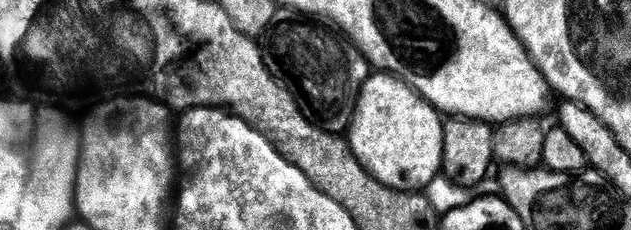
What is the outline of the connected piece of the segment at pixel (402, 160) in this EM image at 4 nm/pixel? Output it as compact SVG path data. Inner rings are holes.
M376 72L364 81L360 98L356 102L356 114L350 127L350 154L355 161L364 165L369 174L374 175L391 190L420 192L435 180L444 165L444 123L439 110L420 95L416 89L403 82L395 74Z

